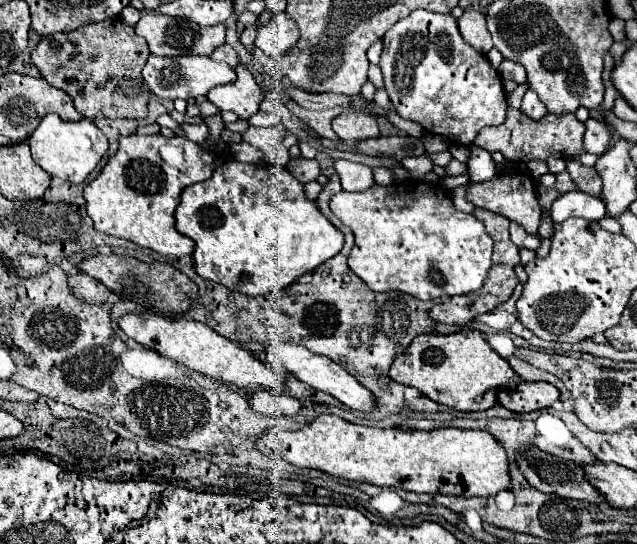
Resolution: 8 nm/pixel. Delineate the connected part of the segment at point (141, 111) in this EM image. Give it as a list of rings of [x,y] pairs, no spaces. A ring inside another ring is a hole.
[[[117,17],[89,23],[77,31],[43,37],[31,53],[31,63],[49,85],[65,91],[73,99],[75,109],[87,119],[145,119],[151,91],[143,81],[141,69],[147,57],[149,49],[145,39]]]

